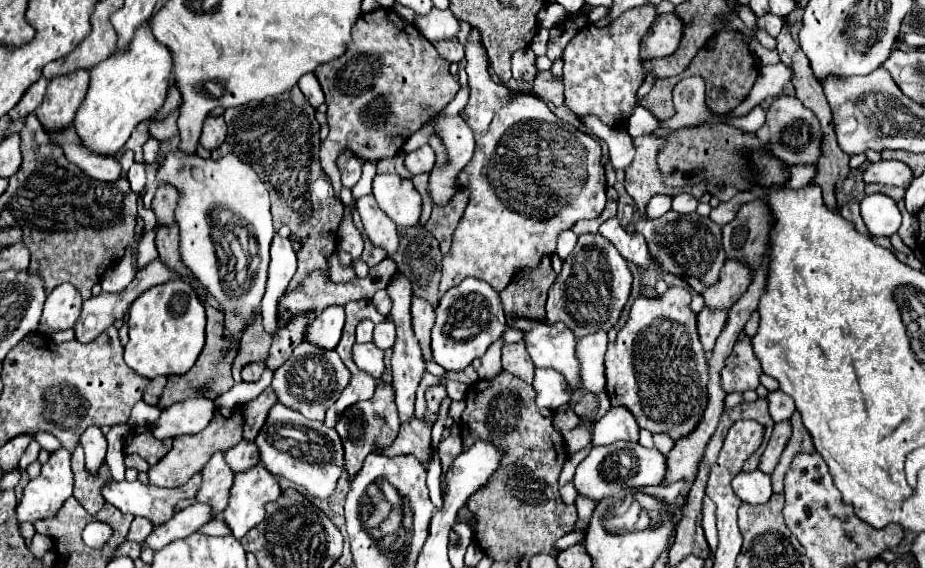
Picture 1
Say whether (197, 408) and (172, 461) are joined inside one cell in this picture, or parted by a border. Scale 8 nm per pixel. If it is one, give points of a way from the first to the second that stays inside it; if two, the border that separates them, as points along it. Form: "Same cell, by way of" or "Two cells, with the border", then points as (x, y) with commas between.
Two cells, with the border (172, 439), (202, 432), (211, 422), (214, 413), (217, 412)

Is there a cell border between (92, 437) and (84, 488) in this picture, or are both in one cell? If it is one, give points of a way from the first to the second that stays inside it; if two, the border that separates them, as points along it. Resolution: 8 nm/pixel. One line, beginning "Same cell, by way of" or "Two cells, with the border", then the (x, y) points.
Two cells, with the border (80, 445), (80, 447), (82, 447), (82, 449), (84, 450), (85, 470), (87, 470), (89, 474), (96, 476), (105, 464)

